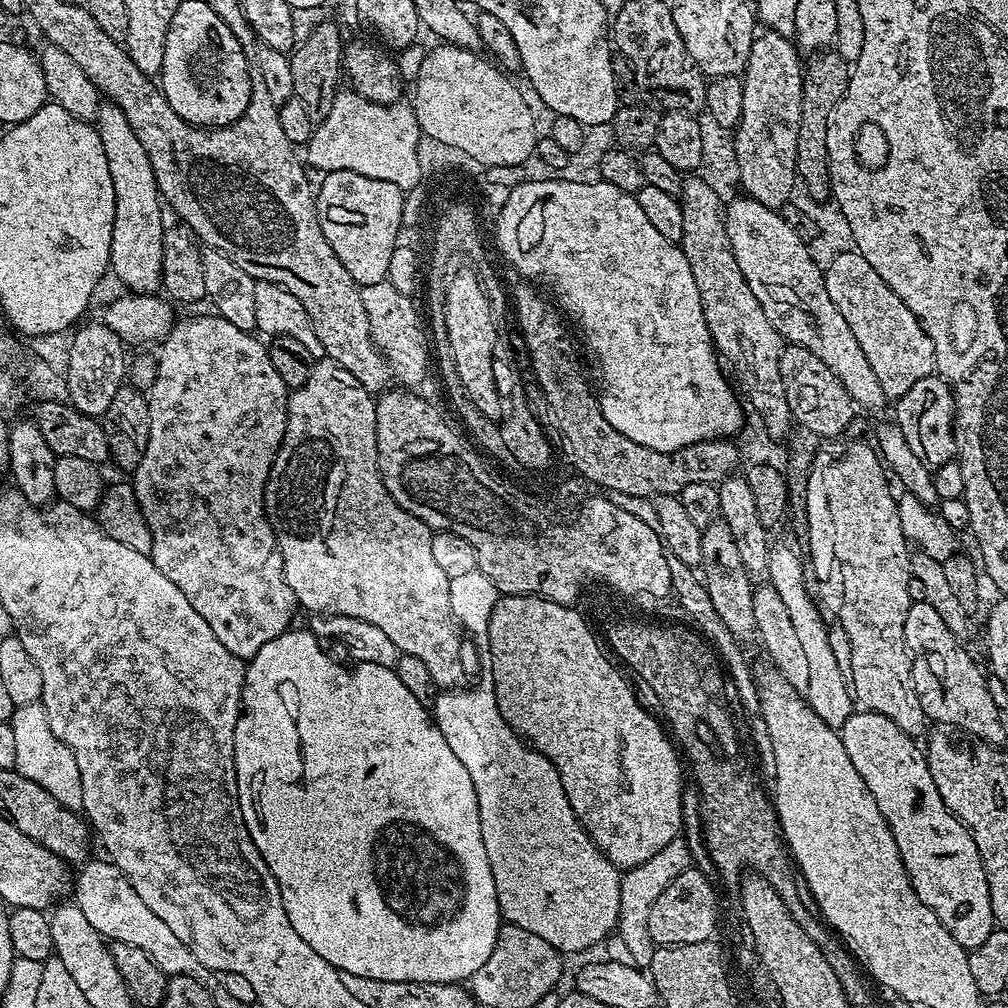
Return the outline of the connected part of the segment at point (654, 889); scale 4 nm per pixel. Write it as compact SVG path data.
M676 837L667 843L662 850L658 850L653 858L639 866L627 869L620 881L619 890L619 922L616 927L617 935L624 940L627 949L633 955L637 967L648 968L653 962L657 945L650 937L649 916L654 902L663 890L678 876L678 874L691 867L692 859L689 848L683 837Z

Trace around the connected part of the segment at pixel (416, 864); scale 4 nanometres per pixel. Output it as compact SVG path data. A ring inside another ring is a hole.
M293 627L291 630L278 634L271 642L266 642L254 654L251 660L247 661L244 669L244 699L242 701L242 711L236 729L234 730L234 766L236 767L236 781L238 782L238 798L240 799L240 809L242 818L246 822L246 830L250 830L250 838L254 838L254 846L262 854L266 866L270 866L270 874L280 887L282 894L282 906L286 906L286 918L290 918L290 926L298 930L298 935L302 942L306 942L317 954L322 954L330 966L334 966L339 972L346 974L358 974L361 978L382 978L382 982L446 982L447 984L458 984L471 981L478 970L482 970L482 965L486 958L490 958L491 951L494 950L494 942L498 942L502 917L498 906L498 890L494 890L494 870L490 866L490 858L486 858L486 842L482 842L482 826L478 818L478 794L474 794L474 782L470 782L470 773L466 771L466 766L458 762L454 750L446 743L446 738L442 738L442 730L438 730L433 713L406 686L402 683L402 678L398 678L395 668L378 666L374 662L365 664L356 662L347 668L344 664L339 664L326 649L321 637L316 636L307 627Z

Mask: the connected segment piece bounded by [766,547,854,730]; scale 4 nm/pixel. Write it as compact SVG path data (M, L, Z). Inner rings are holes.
M773 547L768 554L768 570L766 578L778 590L778 595L786 606L789 617L798 634L802 650L806 653L807 664L810 665L810 686L806 693L808 705L834 729L839 729L850 719L854 711L854 697L850 681L842 678L842 670L834 659L828 637L829 625L824 624L824 616L815 604L814 596L807 592L804 564L800 556L792 548Z

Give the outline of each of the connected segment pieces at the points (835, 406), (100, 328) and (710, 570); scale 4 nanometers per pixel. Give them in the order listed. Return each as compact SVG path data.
M788 344L785 347L780 359L780 369L782 386L786 386L786 402L790 402L793 421L814 430L821 438L843 437L847 433L844 431L851 426L852 419L858 413L858 408L834 370L830 370L830 366L826 366L826 362L818 358L818 354L812 354L798 344Z
M102 322L83 324L81 323L71 333L73 336L72 345L68 348L66 396L82 414L100 418L106 410L110 410L110 401L125 383L126 356L124 360L124 351L126 351L126 345L118 338L118 334L114 334L114 330L110 330Z
M717 518L712 524L708 524L702 529L702 558L698 568L702 573L702 581L710 602L714 604L718 617L733 635L734 641L742 642L741 640L753 639L756 636L752 594L754 580L738 554L734 534L730 534L730 526L726 526L724 520Z

